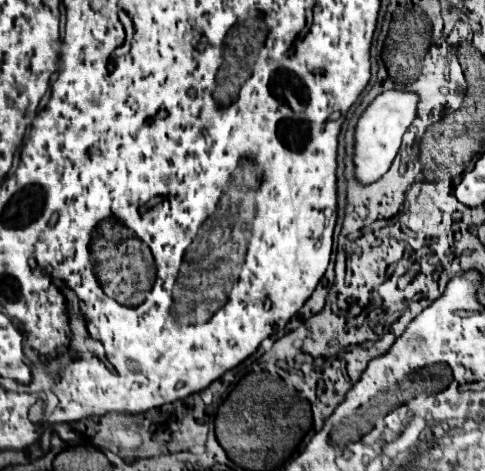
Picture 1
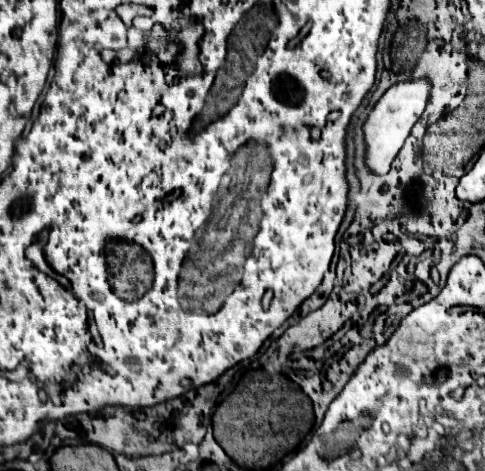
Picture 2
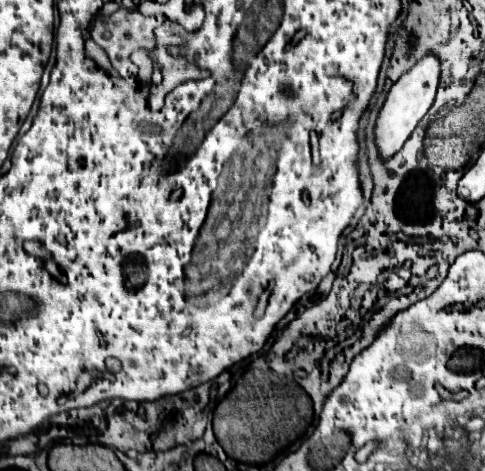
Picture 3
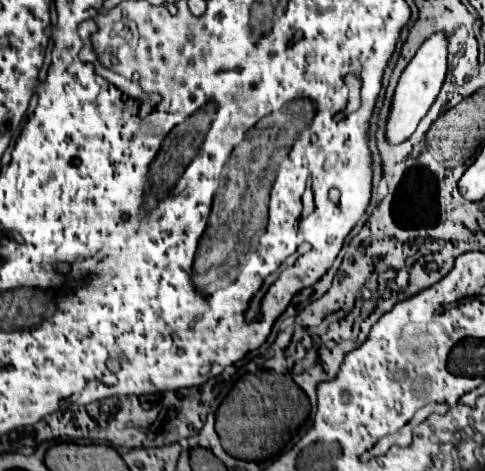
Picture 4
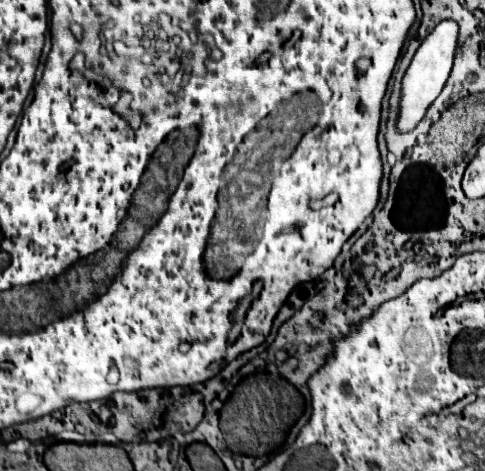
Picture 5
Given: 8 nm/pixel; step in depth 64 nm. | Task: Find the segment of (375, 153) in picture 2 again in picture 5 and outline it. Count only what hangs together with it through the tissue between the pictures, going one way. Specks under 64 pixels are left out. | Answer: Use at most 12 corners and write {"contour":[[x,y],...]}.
{"contour":[[442,20],[404,80],[400,132],[442,92],[458,50],[458,22]]}

